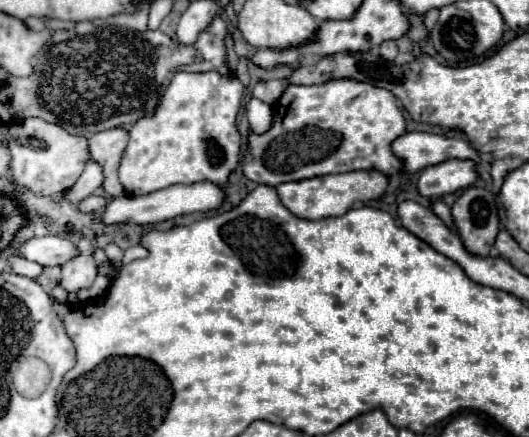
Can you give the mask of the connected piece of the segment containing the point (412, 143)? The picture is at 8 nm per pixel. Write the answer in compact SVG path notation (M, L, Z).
M405 132L391 142L391 152L401 160L405 172L417 172L449 158L471 158L477 162L481 178L491 182L489 172L481 166L479 154L461 138L447 138L429 132Z

